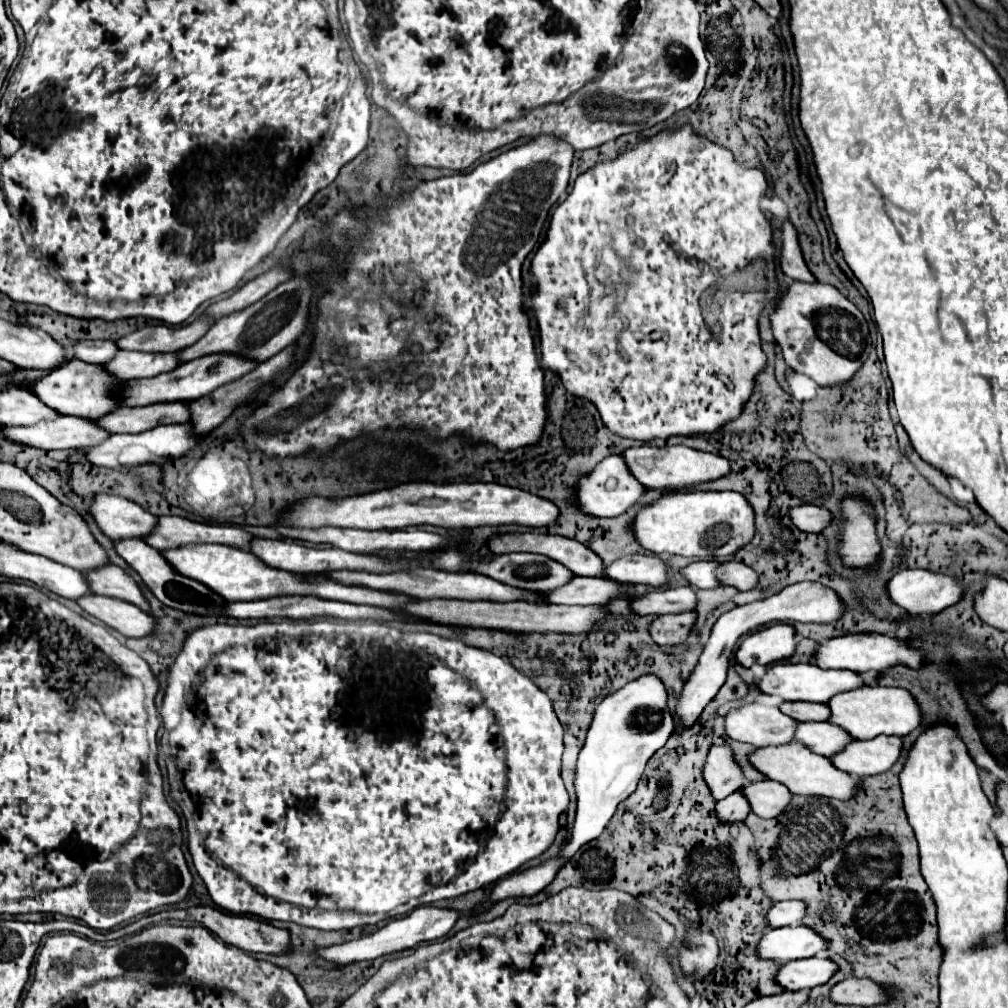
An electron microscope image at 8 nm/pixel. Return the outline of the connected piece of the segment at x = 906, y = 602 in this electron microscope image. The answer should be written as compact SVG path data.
M900 570L886 584L888 598L910 616L930 616L952 606L960 600L962 590L964 590L962 582L944 574L932 574L928 570Z

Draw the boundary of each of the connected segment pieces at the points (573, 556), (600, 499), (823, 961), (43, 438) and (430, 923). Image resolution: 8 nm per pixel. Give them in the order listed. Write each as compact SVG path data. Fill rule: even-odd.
M532 532L500 534L488 540L488 548L494 554L508 554L508 552L544 554L568 566L568 570L572 570L576 576L600 576L604 572L604 564L594 550L588 550L588 546L564 536L544 536Z
M616 454L616 456L604 458L604 462L600 462L600 466L596 466L596 470L592 470L592 474L588 474L588 478L584 478L584 482L580 482L578 502L586 514L596 514L596 516L606 518L606 516L624 514L630 506L634 506L644 496L644 492L646 492L646 488L630 472L624 456Z
M800 958L794 962L786 962L780 968L776 982L786 990L808 990L826 984L838 970L838 964L830 958Z
M64 416L56 422L38 422L36 426L6 426L6 438L12 442L36 446L42 450L56 448L88 448L98 446L112 434L98 420Z
M420 906L414 912L410 912L408 916L388 922L384 928L376 930L370 936L364 936L364 938L352 940L352 942L344 942L344 944L338 944L338 946L330 946L330 948L324 948L324 950L316 950L316 954L320 954L322 958L326 958L330 962L340 964L340 966L346 966L346 964L352 964L352 962L360 962L360 960L374 960L374 958L384 956L384 954L392 954L392 952L400 952L400 950L406 950L406 948L414 948L420 942L432 942L432 940L444 938L452 930L452 926L458 920L458 916L460 916L458 910L452 910L452 908Z

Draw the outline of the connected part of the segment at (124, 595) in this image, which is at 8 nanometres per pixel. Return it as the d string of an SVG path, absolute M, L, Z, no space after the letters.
M108 564L108 566L102 566L100 570L84 572L84 576L88 576L88 580L92 582L92 590L96 594L126 600L126 602L136 604L140 610L150 614L150 604L144 598L140 586L122 568L118 568L114 564Z

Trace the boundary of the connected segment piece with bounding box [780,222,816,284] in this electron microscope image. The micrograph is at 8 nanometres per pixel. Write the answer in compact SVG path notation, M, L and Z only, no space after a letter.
M784 222L784 226L782 226L782 240L784 240L782 258L780 258L782 272L784 272L788 278L796 280L796 282L814 284L816 278L814 278L814 274L810 272L810 268L806 266L806 260L804 260L804 256L802 256L800 242L798 242L798 232L796 232L796 228L794 228L790 222Z

